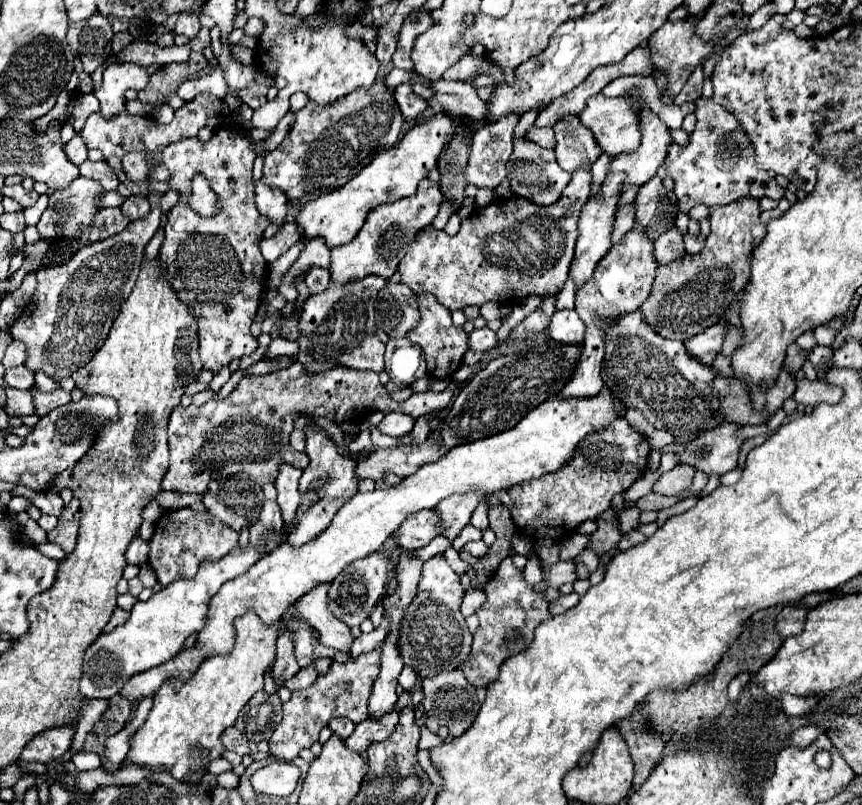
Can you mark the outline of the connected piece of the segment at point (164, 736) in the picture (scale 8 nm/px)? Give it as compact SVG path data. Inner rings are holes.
M248 610L234 620L236 642L232 652L202 660L198 670L180 688L174 688L170 680L164 682L154 696L154 706L144 726L130 738L128 762L166 766L176 780L184 780L186 774L204 770L208 762L220 758L224 752L220 734L224 728L234 726L244 704L264 688L264 672L276 658L276 638L284 620L280 618L272 626L266 626L254 610Z

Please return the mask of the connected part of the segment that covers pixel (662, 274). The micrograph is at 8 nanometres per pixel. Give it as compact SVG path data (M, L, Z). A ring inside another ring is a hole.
M738 198L730 204L710 206L710 234L704 250L658 266L652 292L640 306L646 322L650 322L658 334L682 342L716 324L746 288L752 250L764 236L766 224L760 222L760 202L756 198Z

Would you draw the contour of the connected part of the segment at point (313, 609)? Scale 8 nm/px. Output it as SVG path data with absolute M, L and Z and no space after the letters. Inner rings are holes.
M328 582L316 584L312 590L308 590L292 604L292 610L288 610L286 616L304 620L314 630L318 630L324 646L346 652L350 650L354 638L350 634L350 628L328 610L328 588Z

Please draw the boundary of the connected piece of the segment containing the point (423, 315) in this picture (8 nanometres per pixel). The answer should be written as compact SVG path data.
M430 292L418 294L418 308L420 308L418 326L412 328L406 334L406 338L422 348L430 378L436 378L436 380L450 378L462 366L462 356L468 350L468 334L462 328L452 324L450 310L446 310L446 306L442 306L434 294Z

